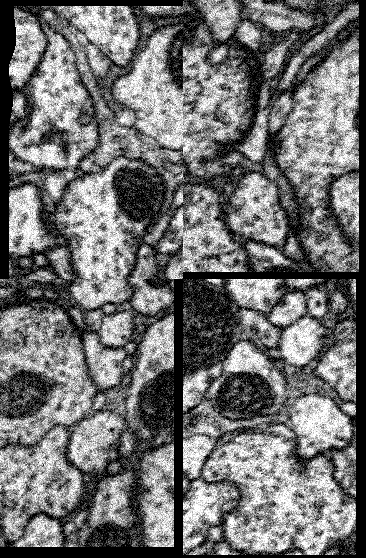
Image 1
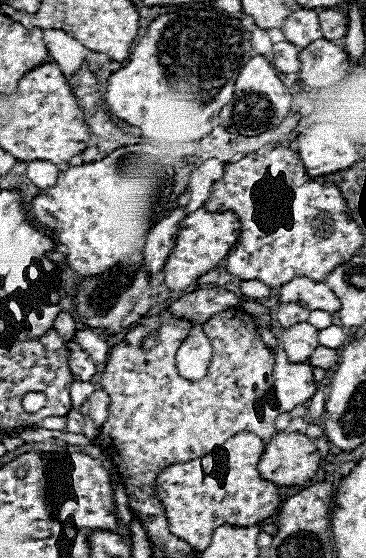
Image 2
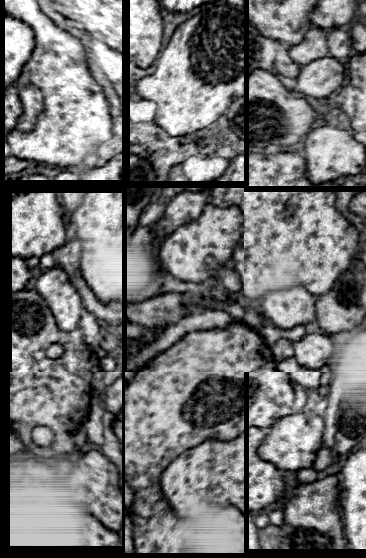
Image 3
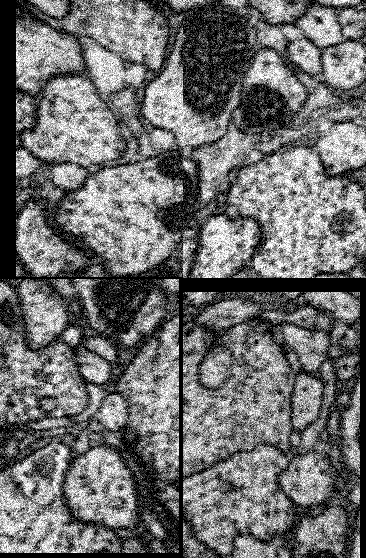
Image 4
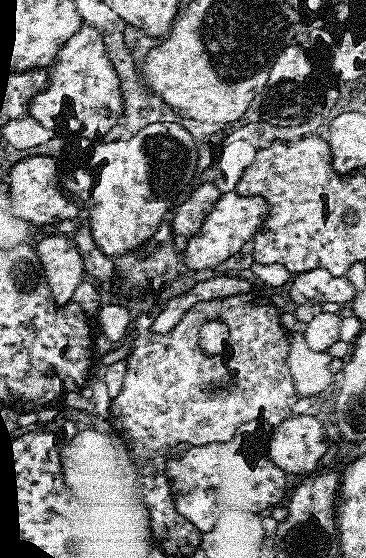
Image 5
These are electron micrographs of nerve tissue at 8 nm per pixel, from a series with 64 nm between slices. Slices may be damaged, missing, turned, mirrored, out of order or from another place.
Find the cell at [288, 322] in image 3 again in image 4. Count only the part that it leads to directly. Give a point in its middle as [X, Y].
[337, 304]

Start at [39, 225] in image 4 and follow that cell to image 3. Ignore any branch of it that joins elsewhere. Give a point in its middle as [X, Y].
[33, 226]

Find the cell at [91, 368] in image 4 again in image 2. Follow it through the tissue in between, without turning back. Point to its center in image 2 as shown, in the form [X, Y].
[82, 366]

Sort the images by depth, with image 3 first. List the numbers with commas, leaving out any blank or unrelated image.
3, 1, 5, 2, 4

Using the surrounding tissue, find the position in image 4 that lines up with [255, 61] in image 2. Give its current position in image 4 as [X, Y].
[265, 57]

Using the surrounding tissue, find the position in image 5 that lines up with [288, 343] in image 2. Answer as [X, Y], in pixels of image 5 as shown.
[306, 332]

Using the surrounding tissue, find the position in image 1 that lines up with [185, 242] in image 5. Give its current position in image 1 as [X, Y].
[166, 269]

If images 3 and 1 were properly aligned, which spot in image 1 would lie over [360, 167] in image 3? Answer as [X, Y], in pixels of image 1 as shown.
[349, 443]

